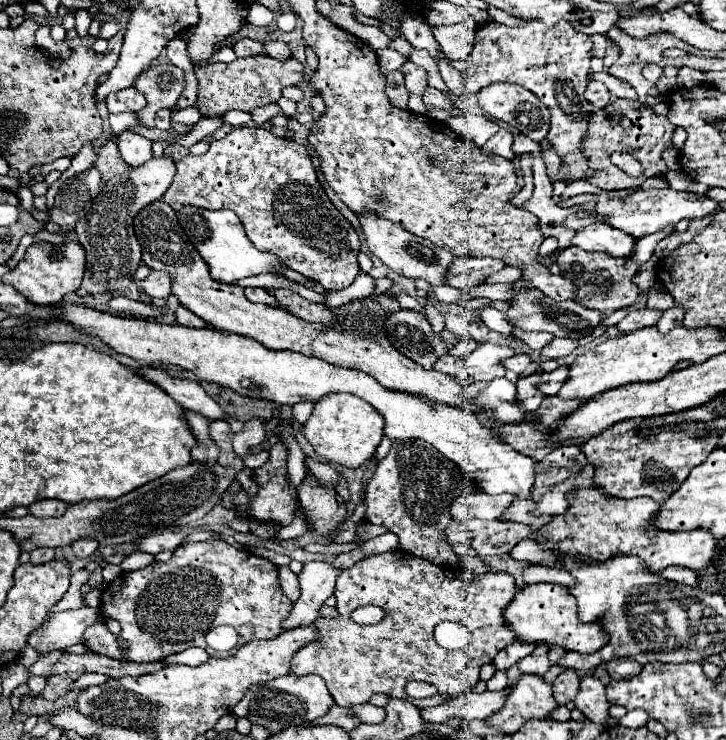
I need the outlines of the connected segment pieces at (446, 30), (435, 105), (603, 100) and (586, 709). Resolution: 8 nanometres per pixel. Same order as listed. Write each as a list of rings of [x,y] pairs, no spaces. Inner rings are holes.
[[[462,21],[454,27],[438,27],[432,31],[448,59],[466,59],[470,55],[476,31],[476,25],[472,21]]]
[[[428,87],[428,89],[424,91],[422,101],[424,101],[424,105],[428,107],[428,111],[430,111],[430,109],[446,109],[446,107],[450,107],[450,105],[454,103],[448,95],[440,93],[440,91],[434,89],[434,87]]]
[[[590,81],[590,83],[588,83],[588,89],[586,89],[586,99],[588,99],[594,107],[602,109],[602,107],[606,107],[606,105],[610,103],[610,93],[608,93],[608,89],[606,89],[604,83],[600,83],[600,81]]]
[[[584,675],[580,683],[580,691],[574,699],[576,709],[580,709],[586,719],[594,723],[606,723],[610,703],[606,699],[606,687],[594,675]]]

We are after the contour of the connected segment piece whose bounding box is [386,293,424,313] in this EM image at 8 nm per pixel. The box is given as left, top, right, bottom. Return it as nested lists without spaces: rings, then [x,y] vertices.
[[[386,293],[386,297],[390,297],[390,299],[398,301],[404,309],[414,309],[414,311],[418,311],[418,313],[424,313],[424,307],[422,307],[414,297],[410,297],[410,295],[406,295],[406,293],[398,293],[398,295]]]

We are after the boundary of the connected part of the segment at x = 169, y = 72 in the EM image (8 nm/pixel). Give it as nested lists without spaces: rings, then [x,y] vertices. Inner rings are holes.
[[[152,65],[148,67],[142,75],[138,75],[138,79],[134,81],[134,87],[138,87],[138,91],[146,97],[148,105],[138,111],[138,121],[148,129],[154,129],[154,115],[158,109],[174,109],[178,103],[178,97],[184,89],[184,73],[170,65]]]

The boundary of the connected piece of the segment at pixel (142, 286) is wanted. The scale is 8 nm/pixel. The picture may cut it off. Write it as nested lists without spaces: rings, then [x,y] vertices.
[[[152,271],[144,281],[138,283],[138,289],[144,291],[148,297],[168,297],[170,295],[172,279],[166,271]]]

